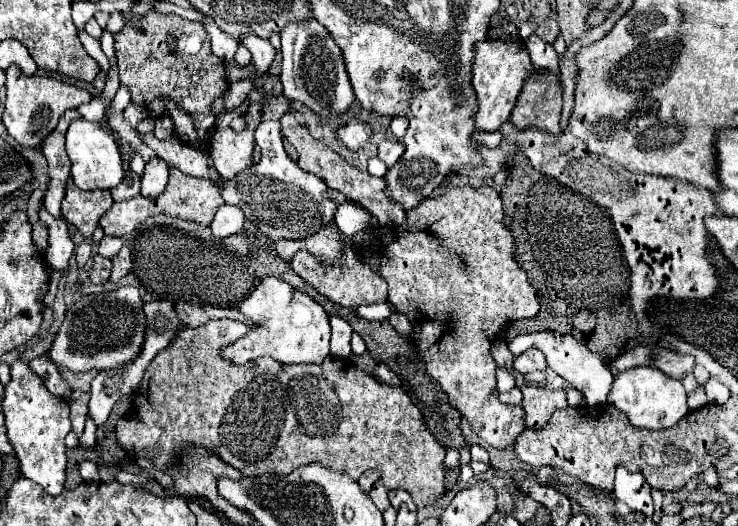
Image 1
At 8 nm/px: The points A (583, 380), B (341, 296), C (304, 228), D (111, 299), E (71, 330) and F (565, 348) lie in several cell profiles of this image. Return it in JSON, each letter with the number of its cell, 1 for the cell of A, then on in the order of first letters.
{"A":1,"B":2,"C":3,"D":4,"E":4,"F":1}

